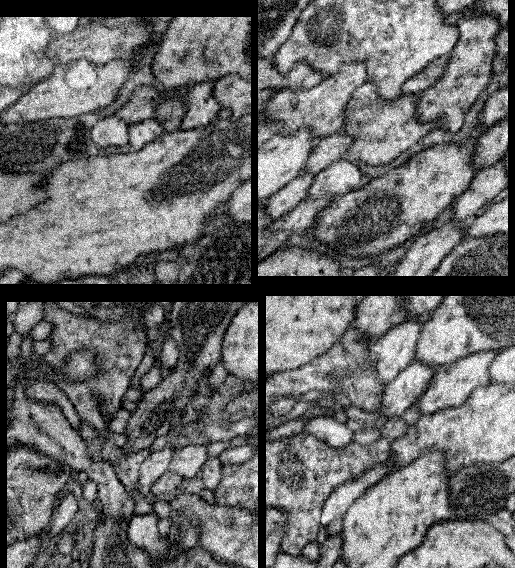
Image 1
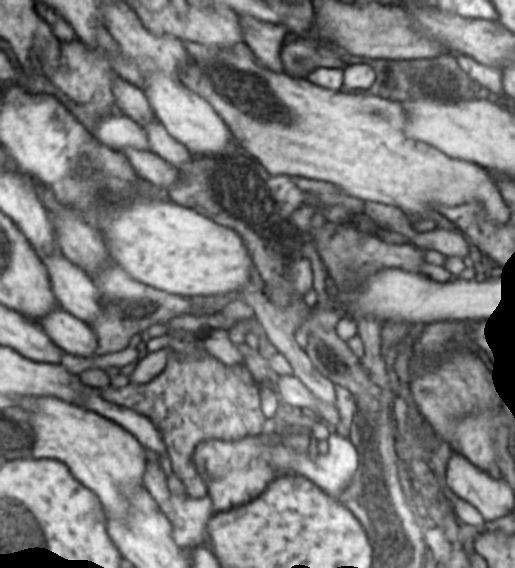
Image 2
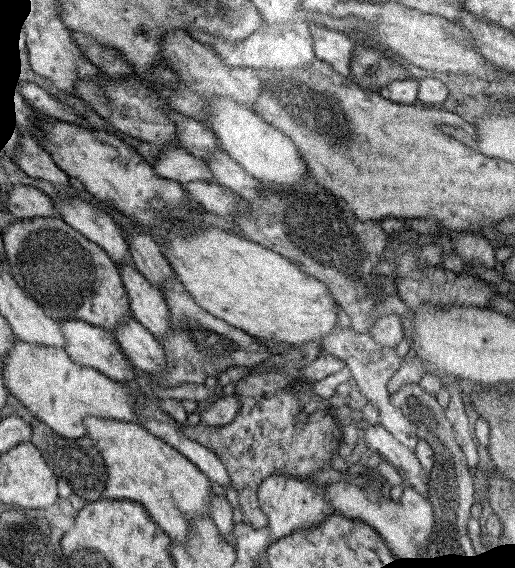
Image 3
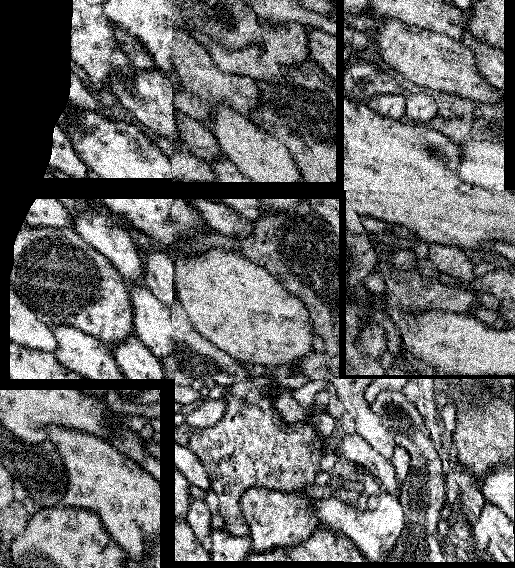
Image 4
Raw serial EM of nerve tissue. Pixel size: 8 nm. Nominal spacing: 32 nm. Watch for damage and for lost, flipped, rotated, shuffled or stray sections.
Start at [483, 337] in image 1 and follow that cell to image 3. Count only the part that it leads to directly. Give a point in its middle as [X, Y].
[68, 275]

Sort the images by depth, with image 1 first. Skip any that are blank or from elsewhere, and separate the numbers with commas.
1, 2, 4, 3

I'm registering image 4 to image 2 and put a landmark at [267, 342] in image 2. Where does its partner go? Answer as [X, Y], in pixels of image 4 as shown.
[337, 400]

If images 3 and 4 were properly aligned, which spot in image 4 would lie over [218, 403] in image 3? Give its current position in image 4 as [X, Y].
[202, 407]

